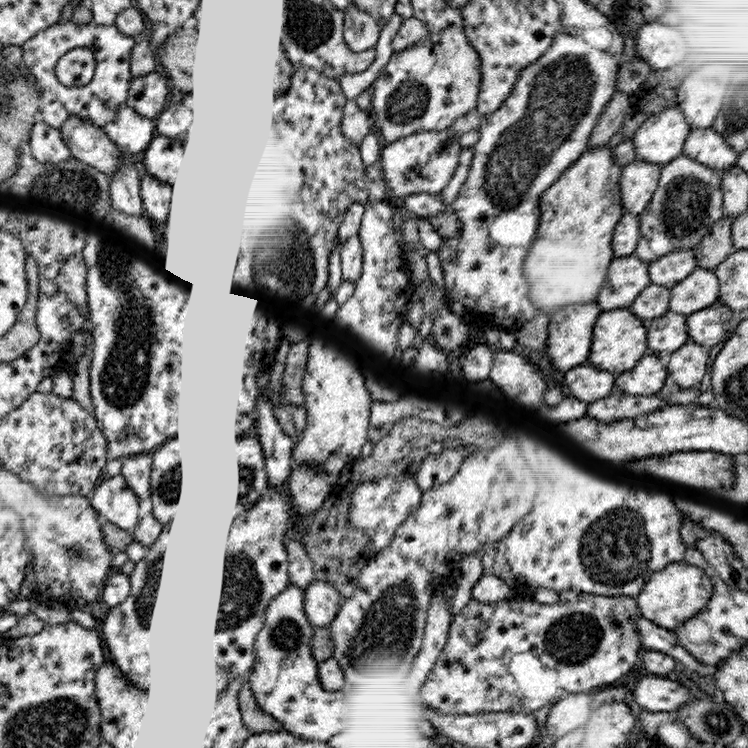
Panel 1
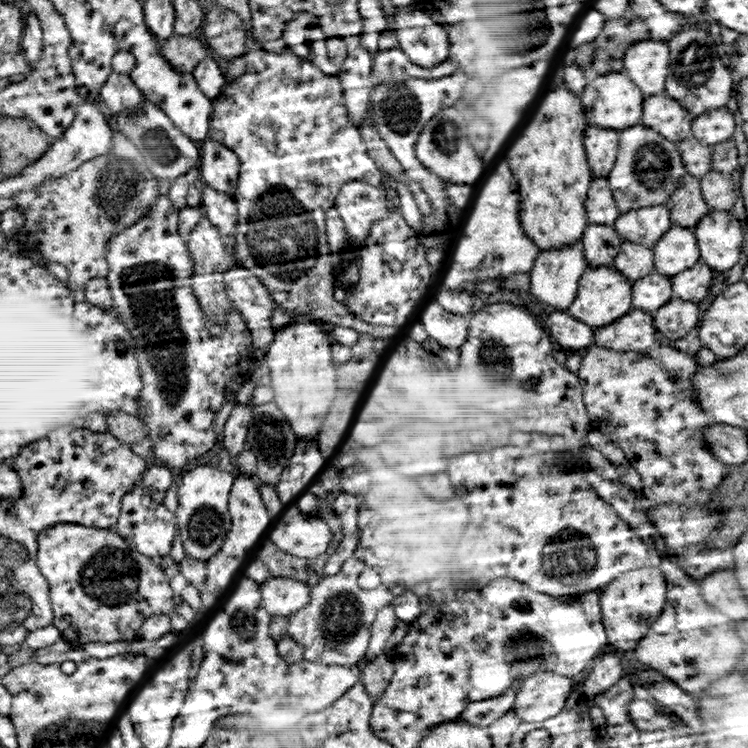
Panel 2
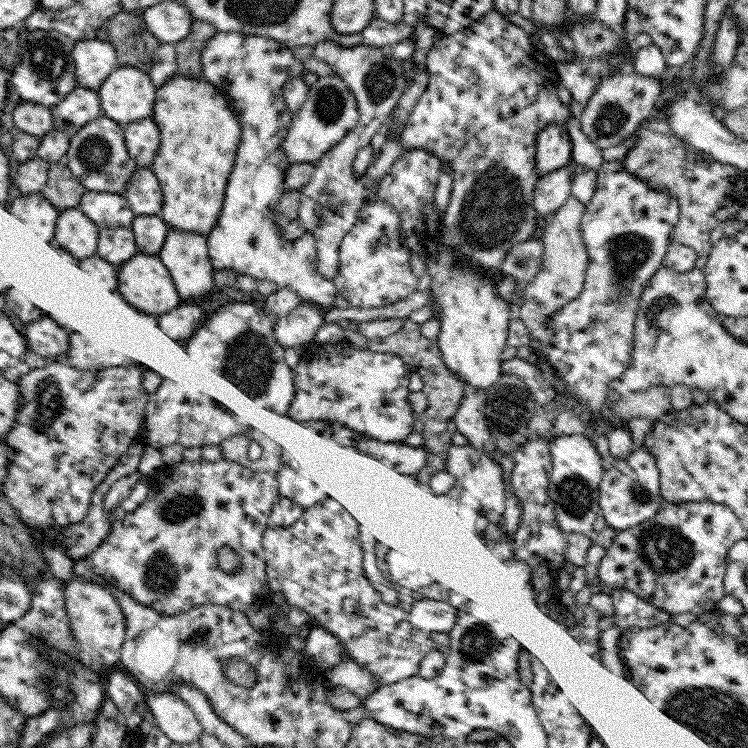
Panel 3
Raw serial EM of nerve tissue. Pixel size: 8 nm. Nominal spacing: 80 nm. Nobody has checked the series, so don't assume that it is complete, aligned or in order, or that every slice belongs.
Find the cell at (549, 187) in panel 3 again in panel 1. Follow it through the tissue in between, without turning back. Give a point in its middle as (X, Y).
(157, 198)

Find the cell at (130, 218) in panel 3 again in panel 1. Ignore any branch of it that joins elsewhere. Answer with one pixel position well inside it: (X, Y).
(670, 270)

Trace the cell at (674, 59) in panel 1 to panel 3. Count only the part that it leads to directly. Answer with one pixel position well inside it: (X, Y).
(171, 23)

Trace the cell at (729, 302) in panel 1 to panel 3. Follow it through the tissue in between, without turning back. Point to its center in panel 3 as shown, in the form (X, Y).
(33, 218)

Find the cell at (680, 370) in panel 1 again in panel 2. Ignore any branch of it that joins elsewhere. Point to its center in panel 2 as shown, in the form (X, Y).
(675, 319)

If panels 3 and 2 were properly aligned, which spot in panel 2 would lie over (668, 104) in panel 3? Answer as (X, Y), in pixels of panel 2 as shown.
(99, 124)

